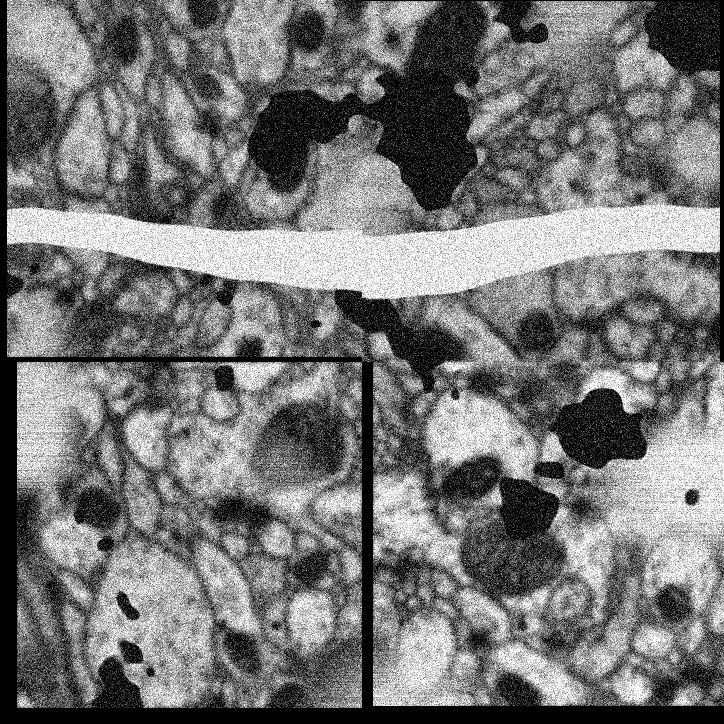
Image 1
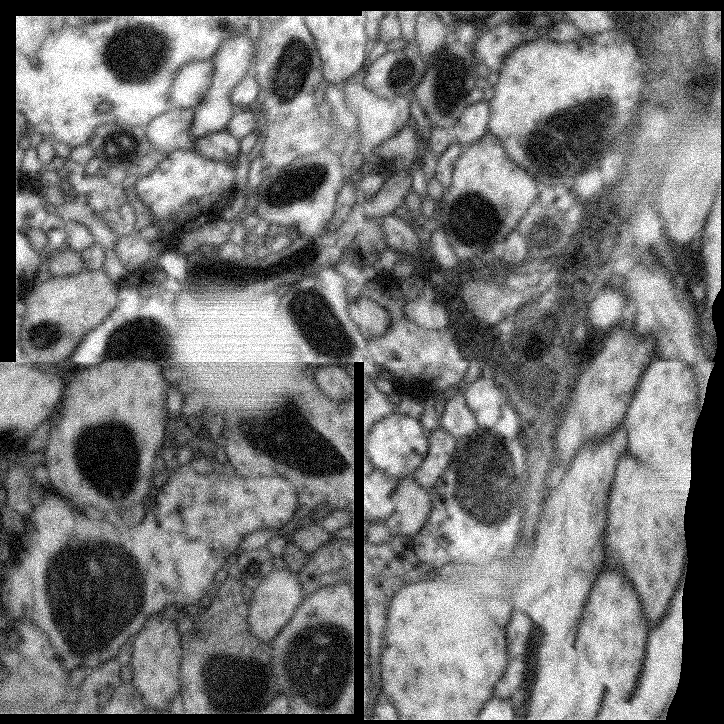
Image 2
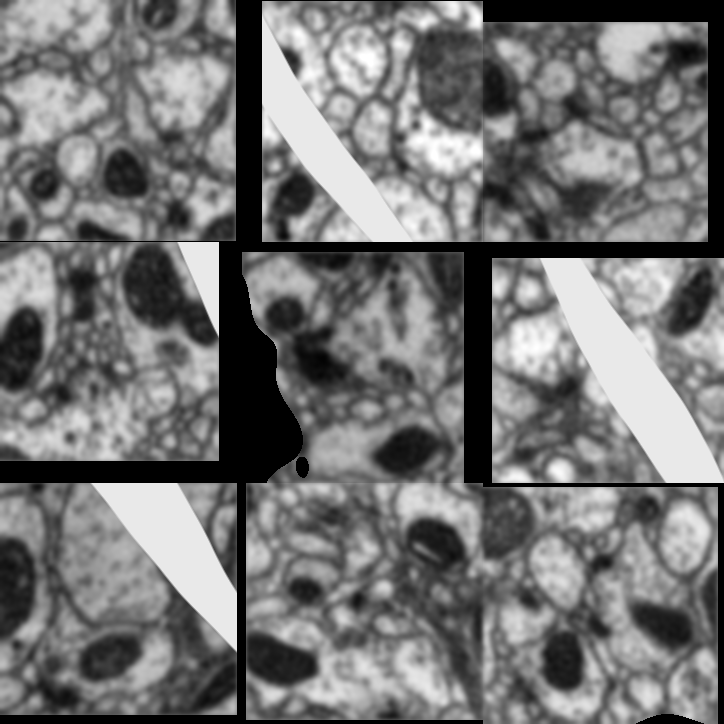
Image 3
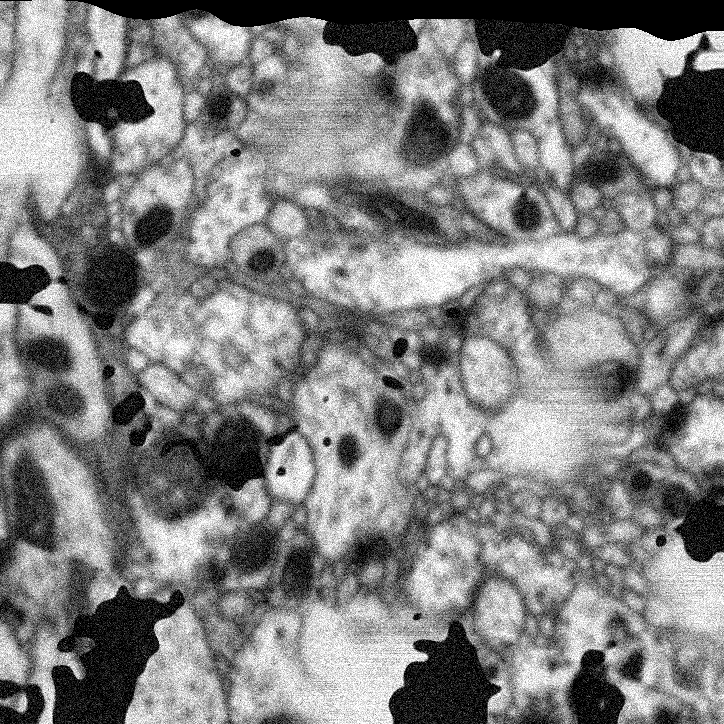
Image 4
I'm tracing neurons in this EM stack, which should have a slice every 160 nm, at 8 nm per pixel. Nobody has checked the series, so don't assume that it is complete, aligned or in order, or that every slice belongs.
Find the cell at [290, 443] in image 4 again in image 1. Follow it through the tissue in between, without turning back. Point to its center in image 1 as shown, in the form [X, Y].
[143, 430]

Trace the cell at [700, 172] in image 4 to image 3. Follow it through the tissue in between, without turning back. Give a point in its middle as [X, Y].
[515, 51]

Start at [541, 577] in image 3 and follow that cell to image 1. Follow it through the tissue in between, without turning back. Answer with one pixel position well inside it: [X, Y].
[424, 646]

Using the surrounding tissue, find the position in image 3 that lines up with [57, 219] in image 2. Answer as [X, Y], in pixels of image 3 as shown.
[627, 145]

